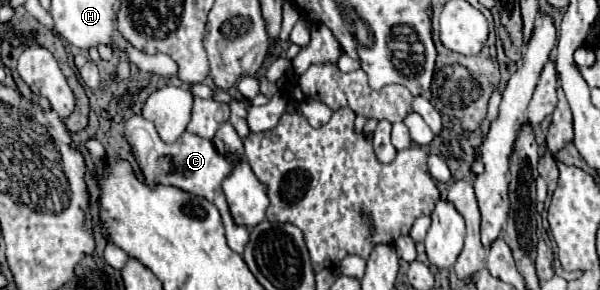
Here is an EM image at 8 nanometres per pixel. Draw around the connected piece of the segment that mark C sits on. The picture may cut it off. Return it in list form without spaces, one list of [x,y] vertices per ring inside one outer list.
[[[141,115],[131,117],[125,123],[125,137],[127,137],[129,145],[133,147],[135,159],[139,163],[139,169],[141,169],[145,181],[149,185],[173,185],[173,187],[179,187],[183,191],[189,191],[193,195],[199,195],[199,197],[205,197],[207,201],[211,201],[221,213],[221,219],[223,219],[223,225],[225,225],[225,231],[227,231],[227,245],[235,253],[241,255],[247,241],[249,241],[249,231],[245,227],[237,227],[233,223],[231,213],[229,213],[221,183],[223,183],[223,179],[227,179],[231,175],[233,167],[231,167],[229,161],[225,161],[223,155],[217,153],[213,141],[185,131],[175,143],[167,145],[159,139],[155,125],[151,121],[143,119]]]

